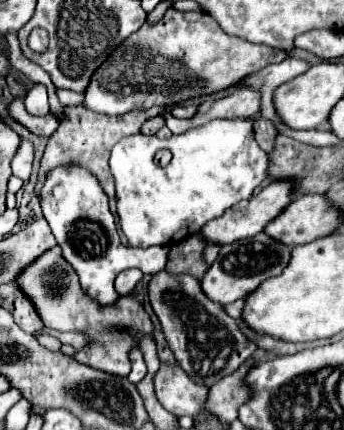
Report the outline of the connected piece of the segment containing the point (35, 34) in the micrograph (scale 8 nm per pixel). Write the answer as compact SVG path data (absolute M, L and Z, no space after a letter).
M35 28L31 34L29 34L29 48L37 54L43 54L47 50L47 44L49 44L49 36L43 28Z

